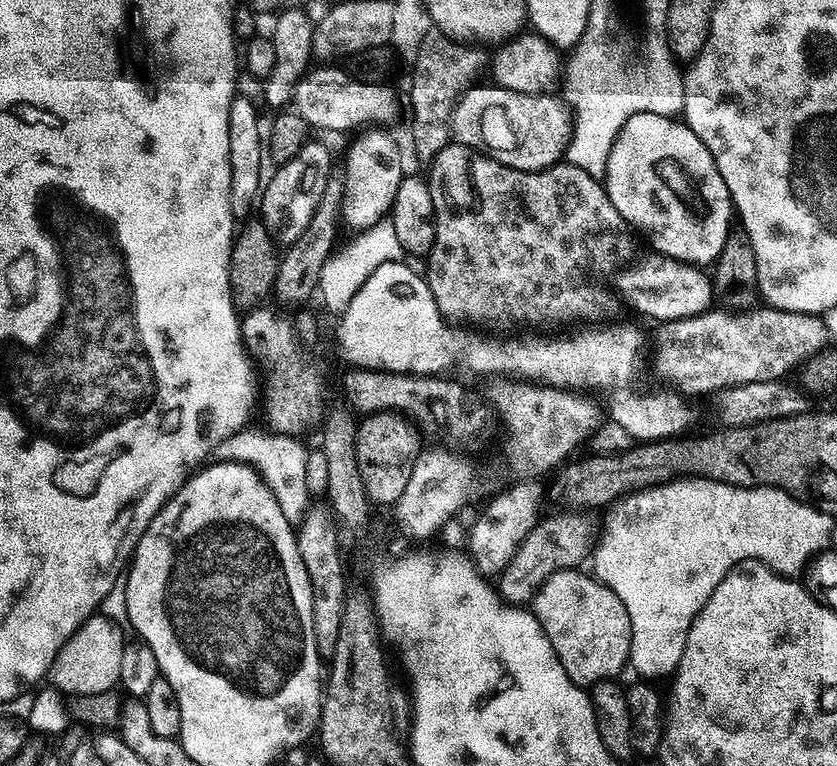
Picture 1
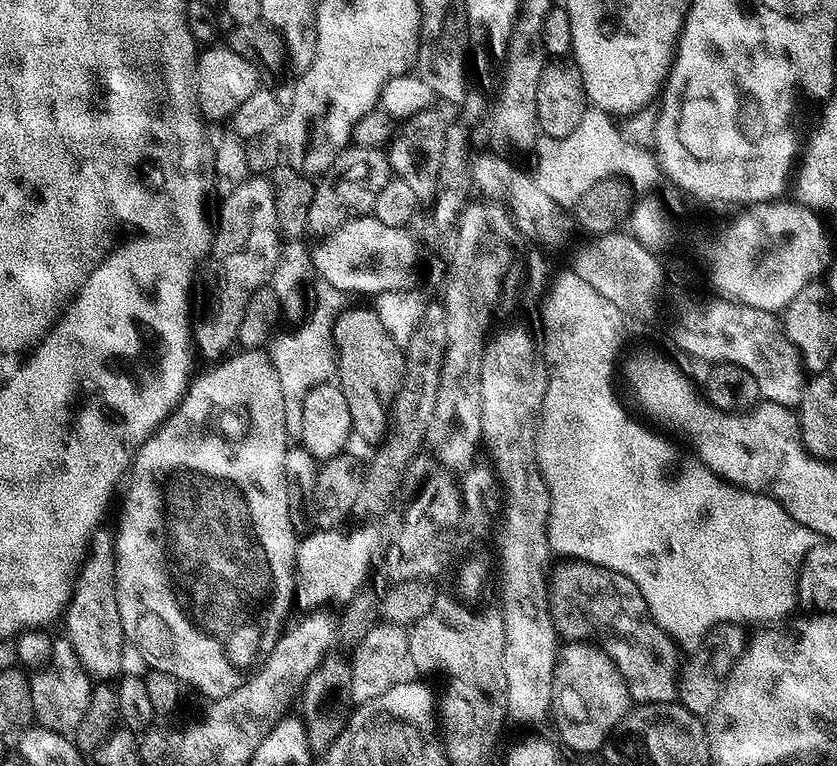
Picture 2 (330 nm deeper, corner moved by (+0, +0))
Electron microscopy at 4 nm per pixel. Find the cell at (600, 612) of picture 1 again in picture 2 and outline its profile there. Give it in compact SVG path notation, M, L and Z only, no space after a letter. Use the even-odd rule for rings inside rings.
M568 642L561 647L556 661L556 674L552 678L552 706L551 711L556 712L556 724L560 727L559 743L565 749L572 748L576 744L576 735L579 732L592 732L592 740L600 744L608 736L608 731L615 729L617 725L628 716L634 701L618 666L614 666L612 659L600 648L591 642Z

